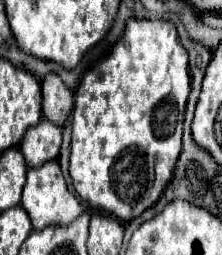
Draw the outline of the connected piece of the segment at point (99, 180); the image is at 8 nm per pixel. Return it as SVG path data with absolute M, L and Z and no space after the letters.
M129 18L125 32L115 42L111 54L83 74L75 92L71 116L73 142L69 176L73 188L87 204L107 210L121 222L129 222L159 200L181 152L185 102L191 92L187 62L187 48L179 42L173 22Z

